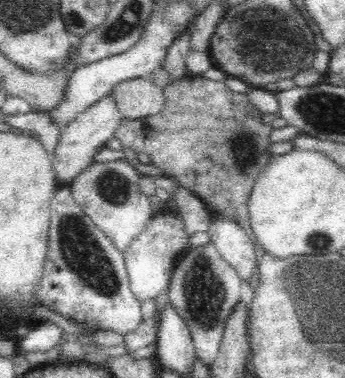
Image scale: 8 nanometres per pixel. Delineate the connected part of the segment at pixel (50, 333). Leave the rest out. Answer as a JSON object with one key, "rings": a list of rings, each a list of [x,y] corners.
{"rings":[[[45,319],[31,328],[28,333],[17,341],[16,349],[19,353],[45,352],[57,344],[63,343],[67,333],[55,322]]]}

